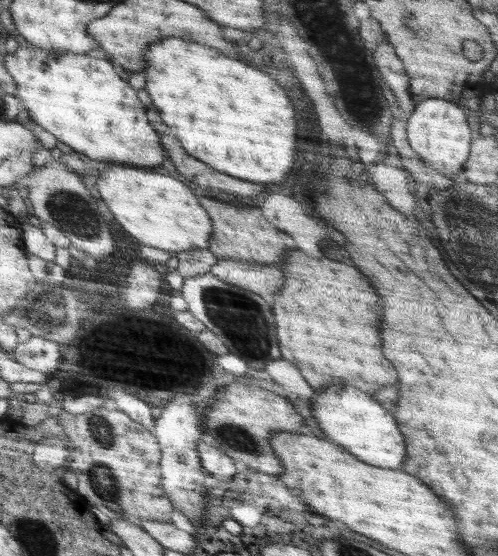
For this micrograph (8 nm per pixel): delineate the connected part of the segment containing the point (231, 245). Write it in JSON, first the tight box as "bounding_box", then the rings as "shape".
{"bounding_box":[197,195,298,266],"shape":[[[199,195],[197,199],[213,222],[213,232],[211,232],[209,238],[208,250],[214,253],[217,259],[243,260],[279,266],[289,250],[298,249],[296,241],[291,235],[273,227],[263,217],[263,213],[258,206],[252,206],[248,203],[241,206],[230,206],[226,203],[223,205],[223,203],[213,201],[205,195]]]}

